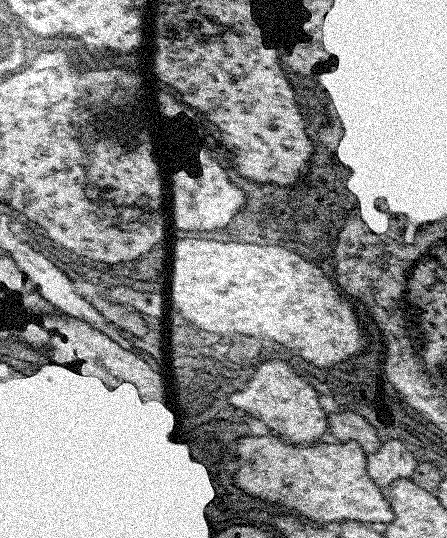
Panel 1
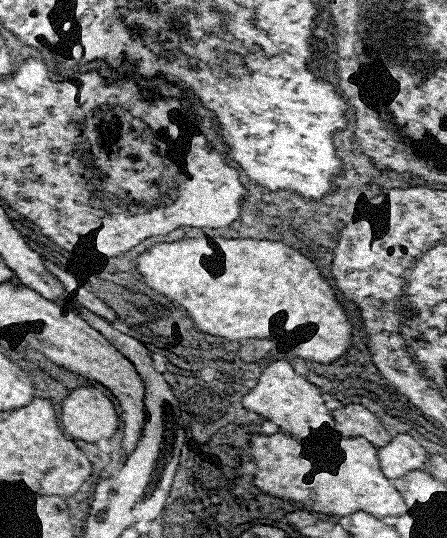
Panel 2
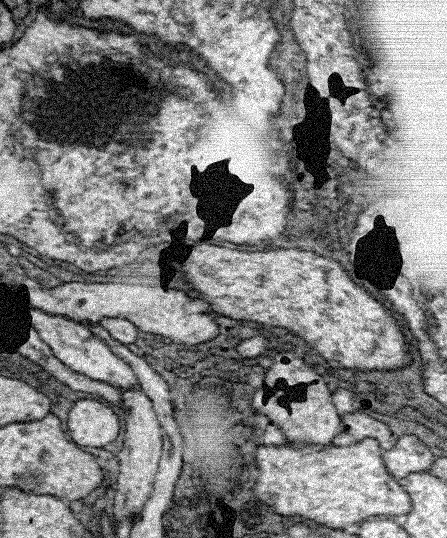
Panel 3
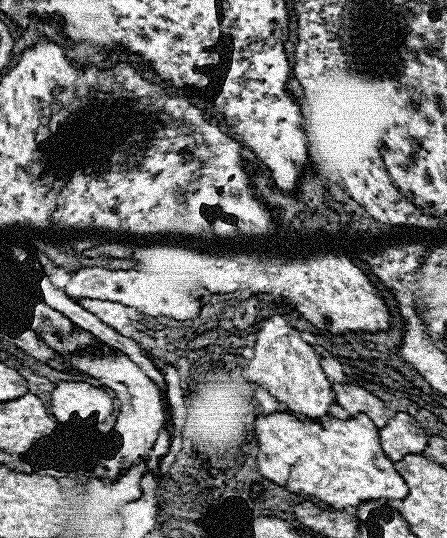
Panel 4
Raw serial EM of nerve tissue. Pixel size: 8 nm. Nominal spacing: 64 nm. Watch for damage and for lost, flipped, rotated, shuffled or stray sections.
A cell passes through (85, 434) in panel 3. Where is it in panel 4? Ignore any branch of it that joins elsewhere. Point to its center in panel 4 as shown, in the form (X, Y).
(77, 404)

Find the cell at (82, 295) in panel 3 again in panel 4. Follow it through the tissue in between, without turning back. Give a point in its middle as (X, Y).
(154, 295)

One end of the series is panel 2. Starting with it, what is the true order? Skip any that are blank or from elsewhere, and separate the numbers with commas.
2, 1, 4, 3

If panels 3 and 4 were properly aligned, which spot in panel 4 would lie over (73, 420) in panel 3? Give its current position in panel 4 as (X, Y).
(57, 402)

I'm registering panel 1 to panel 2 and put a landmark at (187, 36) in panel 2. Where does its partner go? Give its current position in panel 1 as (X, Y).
(165, 44)

